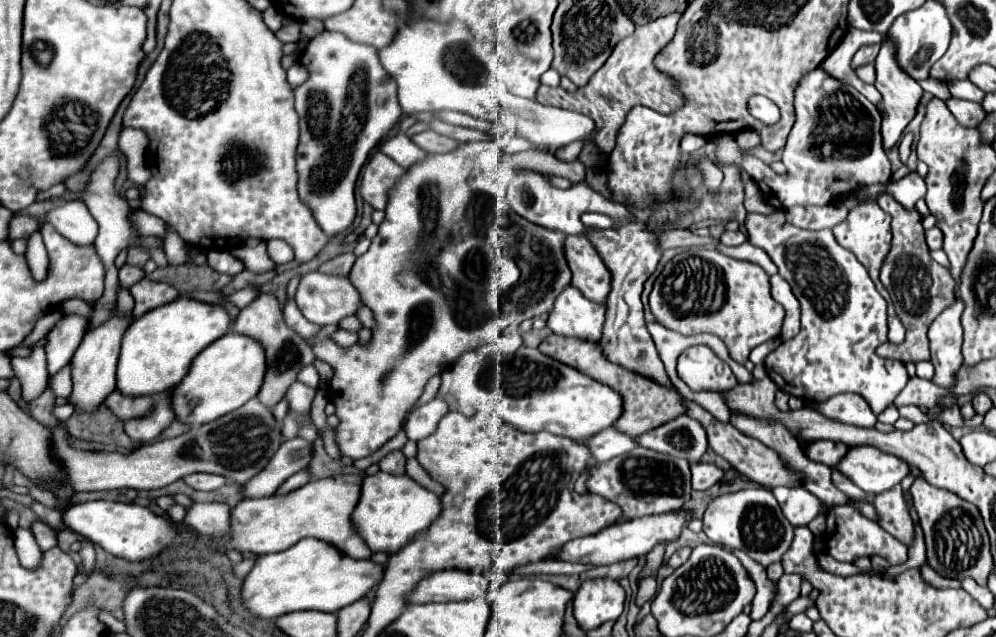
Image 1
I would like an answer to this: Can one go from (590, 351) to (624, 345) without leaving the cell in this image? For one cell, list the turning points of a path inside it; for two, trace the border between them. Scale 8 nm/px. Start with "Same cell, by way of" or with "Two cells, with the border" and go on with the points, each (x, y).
Two cells, with the border (600, 342), (603, 353), (612, 362), (622, 364), (623, 367), (630, 368), (634, 372), (640, 372), (655, 381), (665, 382)

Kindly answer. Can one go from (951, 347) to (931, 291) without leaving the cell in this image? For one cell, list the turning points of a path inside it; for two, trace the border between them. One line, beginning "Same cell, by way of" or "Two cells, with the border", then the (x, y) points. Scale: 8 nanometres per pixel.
Two cells, with the border (930, 360), (929, 327), (936, 319), (936, 316), (939, 316), (939, 313), (944, 311), (944, 308), (952, 305), (957, 291)

